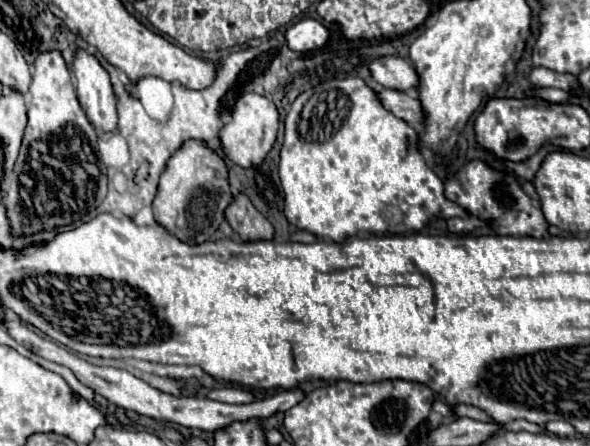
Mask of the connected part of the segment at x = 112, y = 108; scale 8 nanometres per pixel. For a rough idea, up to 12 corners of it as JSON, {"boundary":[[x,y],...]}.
{"boundary":[[92,52],[72,62],[76,96],[92,126],[118,122],[110,76]]}

